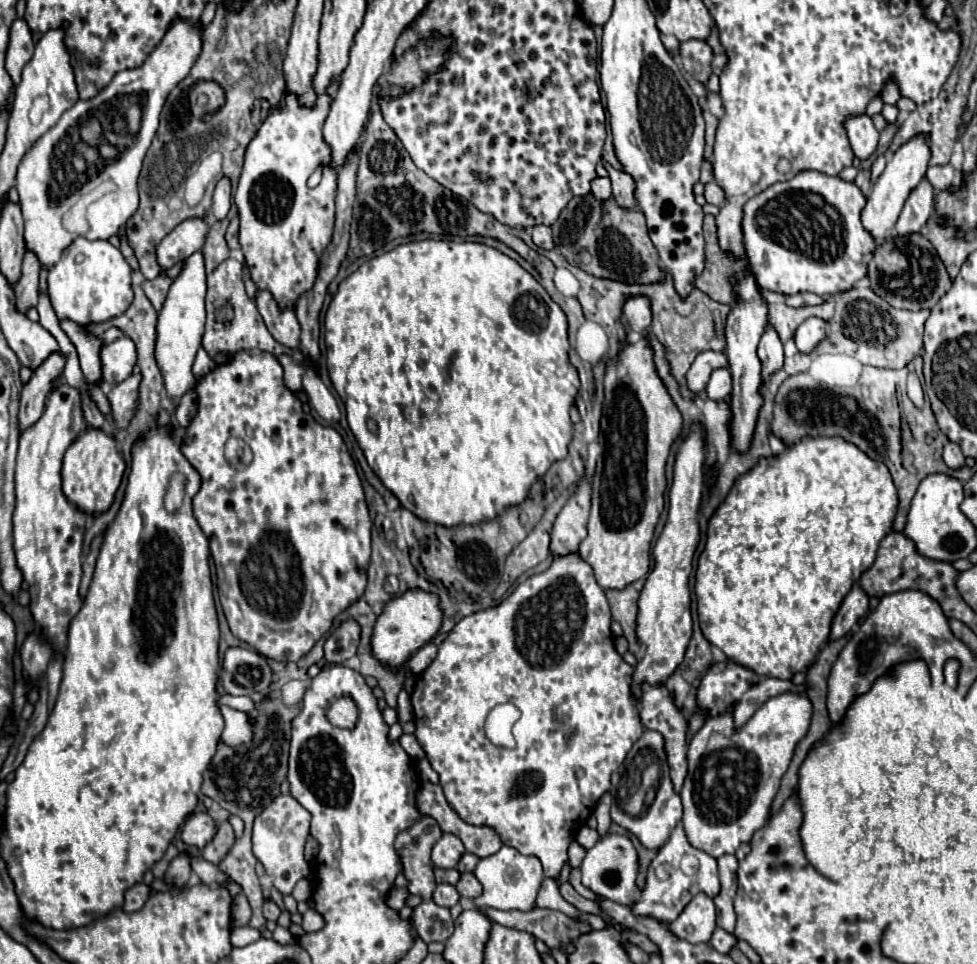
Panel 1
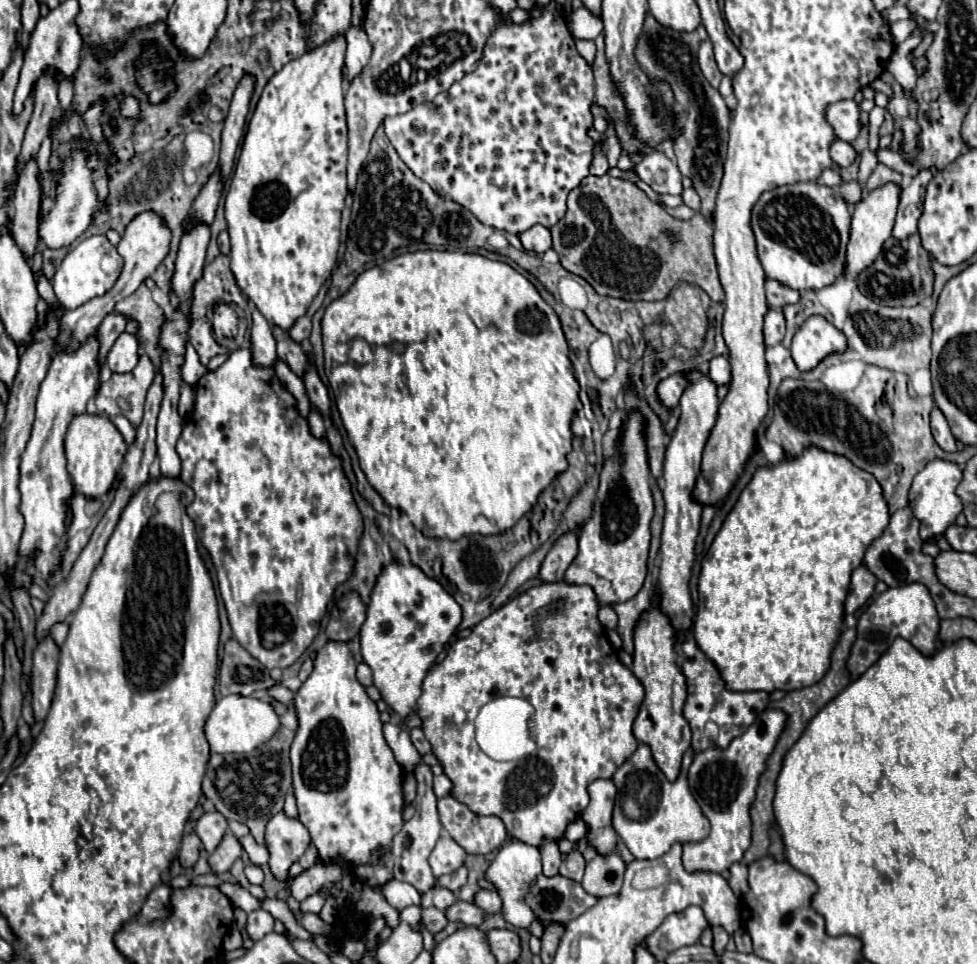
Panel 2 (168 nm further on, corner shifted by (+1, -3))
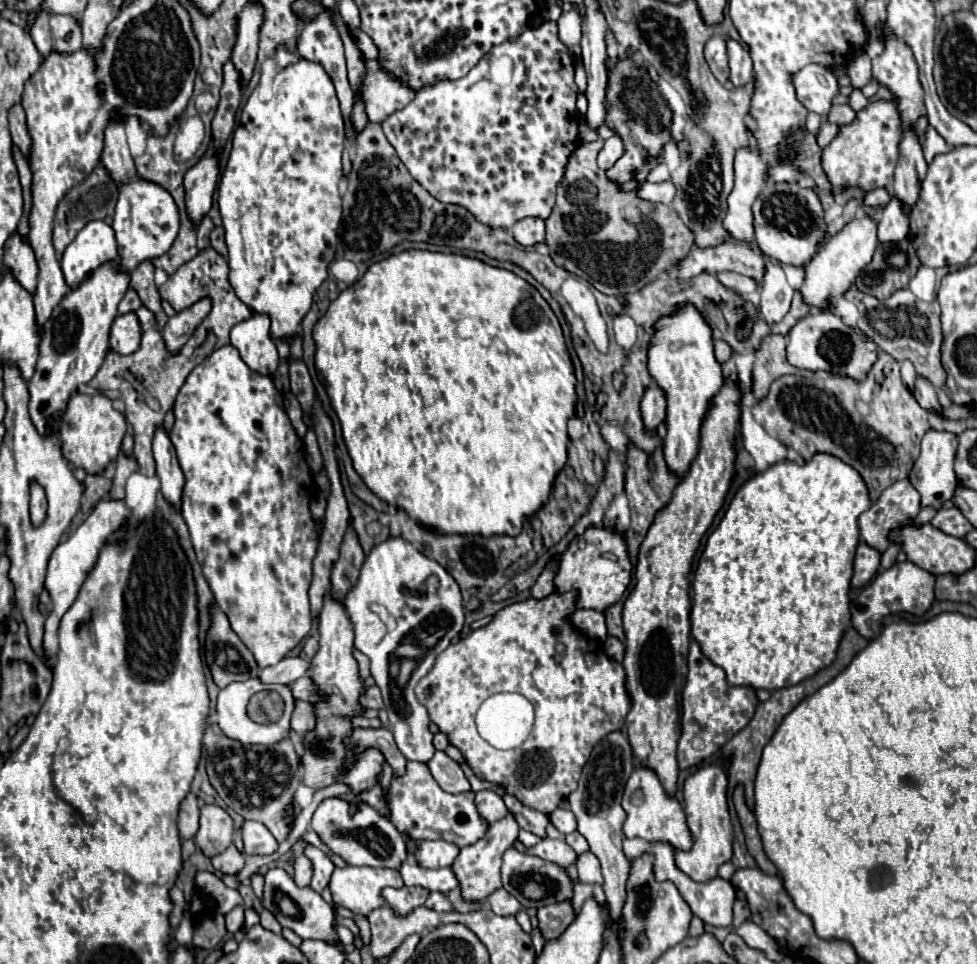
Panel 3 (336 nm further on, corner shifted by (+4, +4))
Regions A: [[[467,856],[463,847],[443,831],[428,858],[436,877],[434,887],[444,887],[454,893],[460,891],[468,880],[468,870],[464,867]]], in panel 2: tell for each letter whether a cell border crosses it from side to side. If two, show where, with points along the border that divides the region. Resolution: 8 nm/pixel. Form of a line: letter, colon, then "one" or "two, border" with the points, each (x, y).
A: two, border (463, 866), (461, 865), (451, 872), (441, 874), (436, 878)

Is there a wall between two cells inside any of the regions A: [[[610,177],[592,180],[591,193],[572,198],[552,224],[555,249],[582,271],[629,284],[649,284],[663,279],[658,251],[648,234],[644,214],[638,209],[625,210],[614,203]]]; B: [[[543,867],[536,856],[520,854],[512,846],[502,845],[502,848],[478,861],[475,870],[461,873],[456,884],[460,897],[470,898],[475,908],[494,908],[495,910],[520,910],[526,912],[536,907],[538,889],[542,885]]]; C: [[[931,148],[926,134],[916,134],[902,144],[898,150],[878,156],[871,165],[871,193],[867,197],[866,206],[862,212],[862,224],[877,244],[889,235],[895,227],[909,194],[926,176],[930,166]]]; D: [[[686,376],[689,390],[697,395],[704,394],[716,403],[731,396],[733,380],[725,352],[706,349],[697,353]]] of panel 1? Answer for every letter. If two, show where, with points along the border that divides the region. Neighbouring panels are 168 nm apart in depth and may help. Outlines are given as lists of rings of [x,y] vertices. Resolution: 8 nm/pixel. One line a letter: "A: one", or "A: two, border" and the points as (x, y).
A: two, border (590, 193), (600, 202), (605, 202), (611, 197)
B: two, border (473, 872), (482, 889), (476, 897), (470, 898)
C: two, border (888, 154), (885, 166), (873, 185)
D: two, border (728, 367), (719, 366), (709, 376), (703, 391), (704, 393)

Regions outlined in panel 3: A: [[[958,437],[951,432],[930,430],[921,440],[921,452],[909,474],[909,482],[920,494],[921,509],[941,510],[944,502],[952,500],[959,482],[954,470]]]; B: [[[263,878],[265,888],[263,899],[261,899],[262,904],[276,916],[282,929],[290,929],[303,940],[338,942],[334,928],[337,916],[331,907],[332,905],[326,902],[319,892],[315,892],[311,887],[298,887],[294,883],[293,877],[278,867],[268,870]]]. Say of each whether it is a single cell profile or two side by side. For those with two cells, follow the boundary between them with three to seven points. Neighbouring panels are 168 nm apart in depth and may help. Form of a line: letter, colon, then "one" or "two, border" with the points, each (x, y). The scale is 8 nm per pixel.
A: one
B: one

